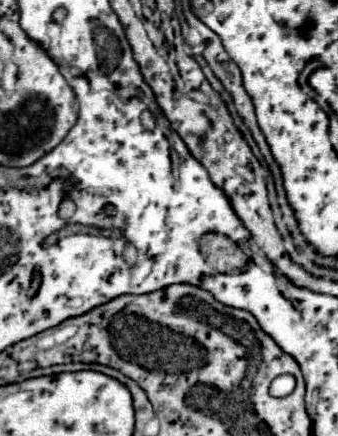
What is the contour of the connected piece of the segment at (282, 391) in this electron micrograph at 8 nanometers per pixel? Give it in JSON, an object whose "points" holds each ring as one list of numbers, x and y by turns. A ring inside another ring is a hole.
{"points":[[280,375,280,377,276,377,272,381,270,395,272,397,286,397,286,395,290,395,294,391,294,385,296,385,296,381,294,381,292,375]]}

